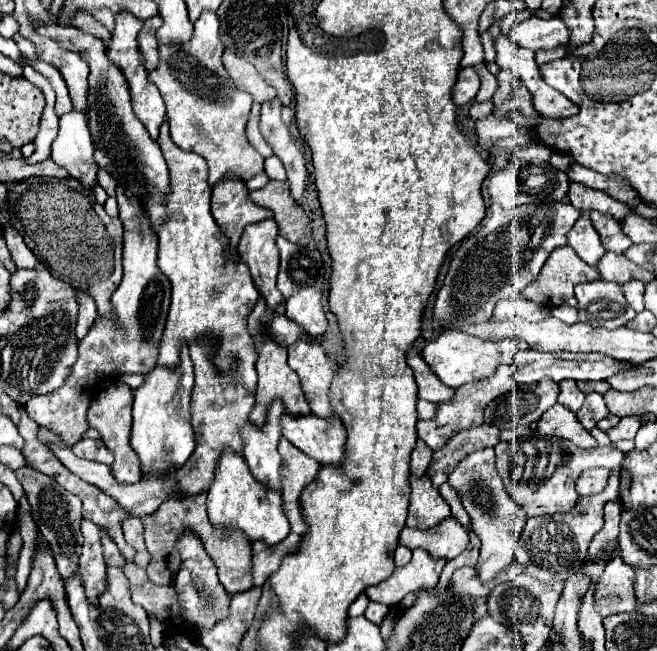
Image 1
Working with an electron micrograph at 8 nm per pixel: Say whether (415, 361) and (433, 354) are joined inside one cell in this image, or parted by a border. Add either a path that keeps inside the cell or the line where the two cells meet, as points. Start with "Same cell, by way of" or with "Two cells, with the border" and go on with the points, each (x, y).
Two cells, with the border (421, 354), (425, 363), (428, 363), (430, 370), (446, 386), (456, 389)

